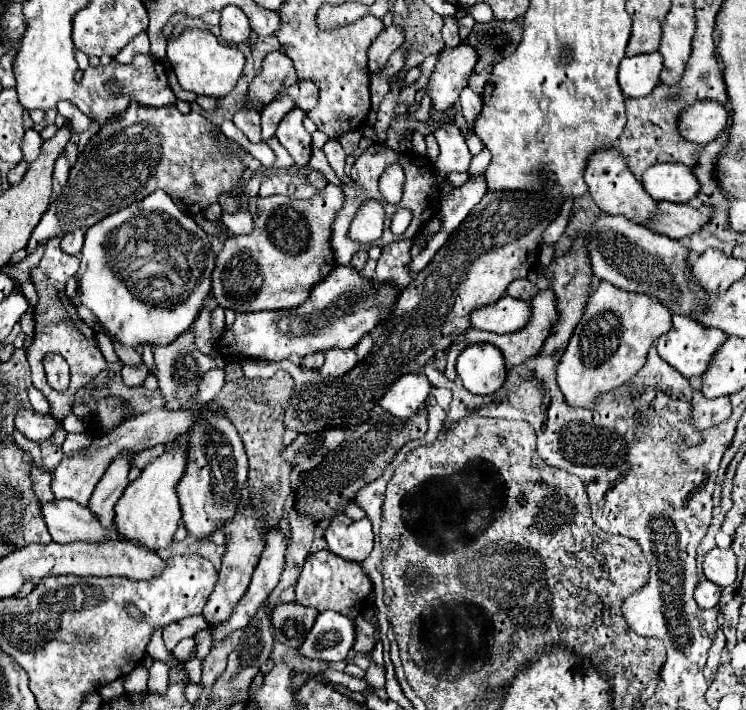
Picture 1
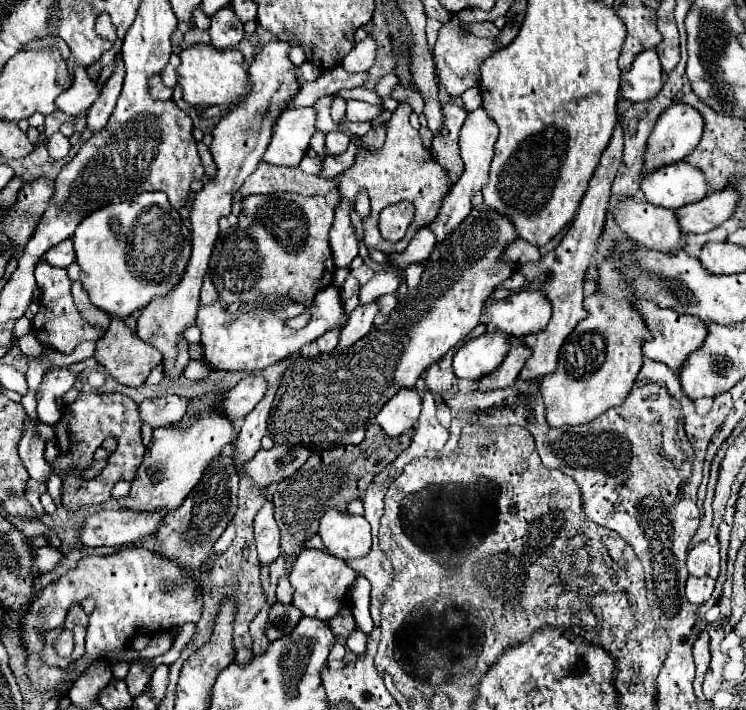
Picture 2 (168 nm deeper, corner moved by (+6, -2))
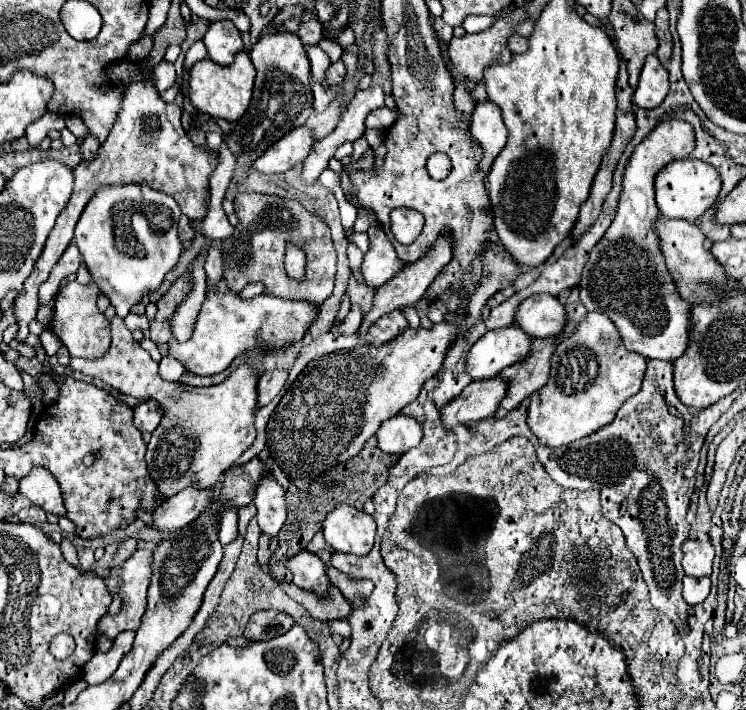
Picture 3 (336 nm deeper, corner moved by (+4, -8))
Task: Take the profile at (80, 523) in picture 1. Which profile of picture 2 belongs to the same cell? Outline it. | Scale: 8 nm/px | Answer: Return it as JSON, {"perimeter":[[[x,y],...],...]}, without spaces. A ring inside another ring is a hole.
{"perimeter":[[[101,510],[87,516],[81,528],[81,542],[87,547],[127,546],[149,534],[155,534],[167,516],[165,510]]]}

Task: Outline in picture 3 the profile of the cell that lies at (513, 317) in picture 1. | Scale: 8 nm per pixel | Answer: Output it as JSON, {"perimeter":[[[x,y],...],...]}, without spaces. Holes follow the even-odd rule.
{"perimeter":[[[551,294],[529,296],[515,310],[515,324],[531,338],[557,336],[565,326],[565,308]]]}

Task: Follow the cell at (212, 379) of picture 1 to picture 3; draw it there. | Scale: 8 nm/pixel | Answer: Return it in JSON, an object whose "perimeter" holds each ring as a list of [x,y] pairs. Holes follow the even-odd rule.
{"perimeter":[[[147,400],[139,404],[135,410],[135,426],[141,432],[153,432],[159,426],[161,418],[163,418],[163,408],[159,408],[155,400]]]}

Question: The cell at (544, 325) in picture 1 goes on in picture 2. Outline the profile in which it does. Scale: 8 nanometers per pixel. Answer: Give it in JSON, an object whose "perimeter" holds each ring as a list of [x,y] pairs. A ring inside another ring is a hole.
{"perimeter":[[[517,338],[511,340],[511,342],[513,342],[511,344],[511,352],[507,354],[505,362],[495,372],[491,372],[491,374],[487,374],[487,376],[483,376],[483,378],[477,380],[477,390],[479,392],[501,390],[501,388],[511,386],[517,380],[517,376],[519,376],[523,364],[525,364],[525,360],[529,358],[531,350],[525,348]]]}

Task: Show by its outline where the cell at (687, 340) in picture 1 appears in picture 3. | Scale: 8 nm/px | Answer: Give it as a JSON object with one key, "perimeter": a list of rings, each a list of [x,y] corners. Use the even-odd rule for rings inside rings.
{"perimeter":[[[667,120],[651,130],[651,134],[635,148],[625,168],[617,216],[607,234],[589,252],[589,262],[583,268],[579,284],[585,308],[607,314],[617,326],[625,346],[651,360],[673,362],[683,356],[689,346],[691,304],[679,296],[665,268],[659,240],[651,232],[651,224],[655,216],[659,216],[653,192],[655,174],[669,162],[687,158],[693,152],[693,132],[693,126],[685,120]]]}

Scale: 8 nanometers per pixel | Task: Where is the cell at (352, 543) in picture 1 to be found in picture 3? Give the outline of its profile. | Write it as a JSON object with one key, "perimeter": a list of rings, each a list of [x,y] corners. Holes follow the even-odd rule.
{"perimeter":[[[339,504],[323,520],[323,536],[335,552],[365,556],[373,548],[375,520],[363,510]]]}

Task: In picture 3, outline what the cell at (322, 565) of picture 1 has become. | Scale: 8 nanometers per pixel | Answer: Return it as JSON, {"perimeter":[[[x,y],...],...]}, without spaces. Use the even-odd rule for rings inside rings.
{"perimeter":[[[303,550],[287,562],[287,568],[293,572],[295,586],[309,590],[309,592],[315,592],[319,596],[327,594],[327,590],[329,590],[327,566],[317,554]]]}

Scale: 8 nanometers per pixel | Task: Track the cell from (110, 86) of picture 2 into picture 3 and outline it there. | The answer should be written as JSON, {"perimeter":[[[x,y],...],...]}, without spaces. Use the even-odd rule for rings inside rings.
{"perimeter":[[[87,134],[83,144],[81,144],[81,154],[83,154],[83,160],[91,160],[99,150],[99,140],[95,140],[95,136]]]}

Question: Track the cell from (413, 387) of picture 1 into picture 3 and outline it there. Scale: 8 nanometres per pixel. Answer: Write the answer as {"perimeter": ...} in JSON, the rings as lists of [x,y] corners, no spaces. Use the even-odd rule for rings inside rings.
{"perimeter":[[[393,416],[385,420],[377,432],[379,448],[387,454],[403,454],[421,442],[421,424],[413,416]]]}

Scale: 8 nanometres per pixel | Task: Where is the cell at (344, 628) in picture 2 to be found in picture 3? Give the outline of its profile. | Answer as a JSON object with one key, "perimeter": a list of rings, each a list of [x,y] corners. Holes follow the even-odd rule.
{"perimeter":[[[279,582],[279,586],[283,588],[283,592],[289,598],[299,602],[315,620],[321,620],[321,622],[347,620],[347,616],[351,616],[351,612],[353,612],[351,604],[343,598],[339,588],[329,588],[329,592],[319,598],[317,594],[301,590],[291,582]]]}

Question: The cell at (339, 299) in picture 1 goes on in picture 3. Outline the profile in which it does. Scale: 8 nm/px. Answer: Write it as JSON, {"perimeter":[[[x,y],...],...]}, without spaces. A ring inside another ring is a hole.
{"perimeter":[[[179,276],[169,292],[157,302],[157,316],[151,322],[151,340],[155,344],[169,344],[169,354],[177,358],[189,372],[199,376],[213,376],[229,368],[229,364],[247,352],[279,352],[287,346],[299,342],[319,318],[319,306],[303,300],[283,300],[269,294],[255,296],[253,300],[241,300],[231,294],[225,280],[209,286],[205,302],[201,306],[195,330],[187,344],[179,344],[169,328],[169,316],[175,312],[175,304],[181,304],[191,292],[193,280]]]}

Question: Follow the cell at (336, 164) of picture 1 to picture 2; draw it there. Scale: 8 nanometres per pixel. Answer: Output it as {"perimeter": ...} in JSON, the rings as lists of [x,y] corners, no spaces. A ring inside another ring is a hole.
{"perimeter":[[[329,132],[327,138],[325,138],[325,148],[327,148],[329,154],[337,156],[337,154],[347,150],[349,142],[351,142],[351,138],[345,132]]]}

